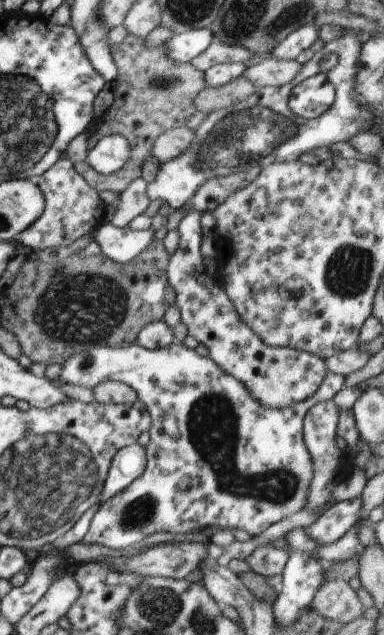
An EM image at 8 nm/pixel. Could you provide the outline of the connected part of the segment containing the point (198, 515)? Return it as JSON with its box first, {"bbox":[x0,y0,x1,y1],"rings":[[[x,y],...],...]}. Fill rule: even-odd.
{"bbox":[58,341,346,550],"rings":[[[179,341],[168,345],[168,348],[162,348],[160,350],[144,349],[144,347],[141,347],[137,343],[119,347],[92,345],[89,346],[88,349],[80,351],[80,353],[74,353],[72,357],[68,357],[61,365],[62,371],[58,379],[64,384],[81,386],[88,389],[94,389],[96,385],[110,380],[127,384],[136,391],[137,397],[146,405],[151,416],[149,430],[150,443],[148,443],[145,448],[148,463],[146,463],[144,473],[135,481],[132,481],[126,489],[122,489],[120,493],[116,493],[114,497],[110,497],[106,503],[100,506],[90,523],[88,533],[86,533],[86,536],[81,540],[82,544],[102,545],[115,550],[124,550],[130,545],[140,543],[140,541],[144,542],[144,539],[148,537],[148,535],[158,532],[170,532],[174,533],[174,535],[190,534],[195,533],[195,531],[202,532],[203,529],[214,527],[222,531],[230,531],[233,534],[243,530],[252,536],[256,536],[262,534],[271,525],[304,509],[306,505],[308,505],[310,483],[312,483],[312,477],[314,477],[314,461],[312,461],[312,455],[310,455],[310,451],[306,449],[306,443],[304,443],[303,422],[306,413],[314,405],[324,400],[333,400],[333,398],[346,387],[346,376],[329,372],[324,381],[322,381],[320,388],[311,397],[308,397],[308,399],[304,399],[304,401],[300,401],[300,403],[292,403],[292,405],[288,405],[288,407],[272,407],[272,409],[270,409],[270,407],[262,407],[262,403],[256,401],[256,399],[252,397],[252,393],[248,393],[246,383],[238,381],[238,379],[232,377],[232,375],[228,375],[228,373],[226,373],[224,369],[220,369],[220,365],[216,365],[209,356],[202,357],[196,353],[194,349],[188,349],[188,347]]]}

